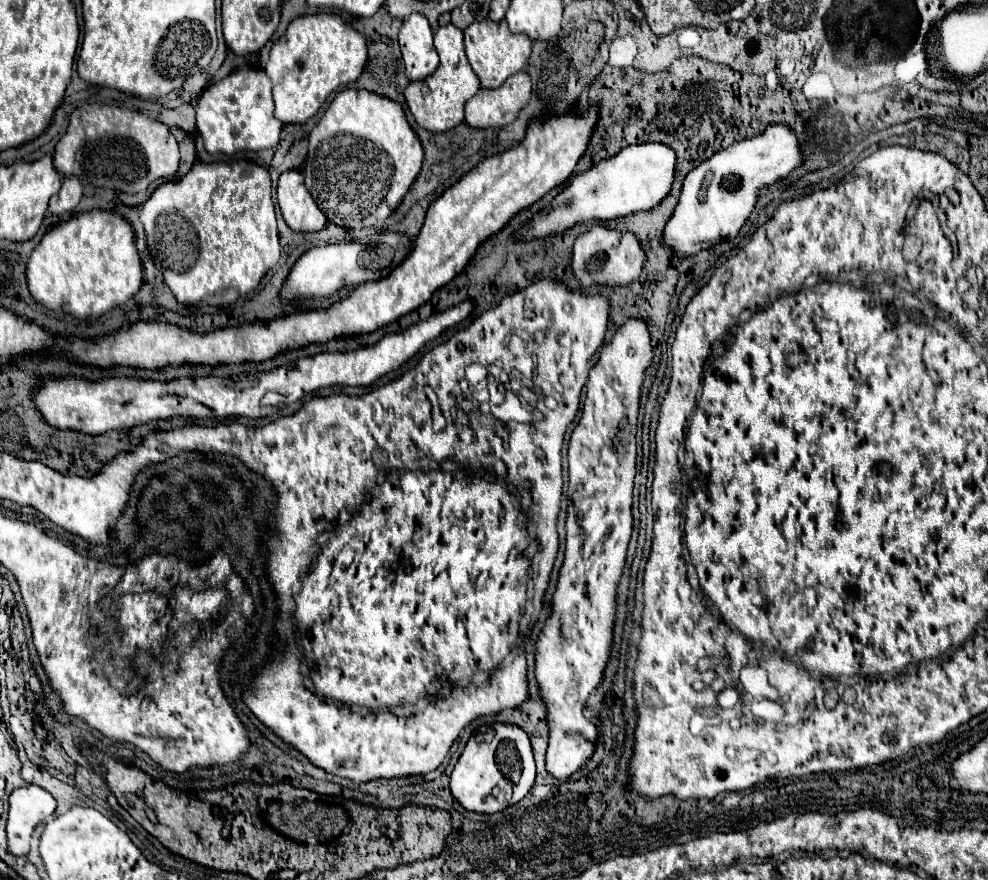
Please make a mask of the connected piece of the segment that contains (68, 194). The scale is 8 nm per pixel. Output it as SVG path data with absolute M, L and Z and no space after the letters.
M66 176L62 180L60 192L50 198L50 208L48 210L54 216L72 212L76 208L76 204L80 202L80 198L82 198L82 184L80 184L80 180L74 178L74 176Z

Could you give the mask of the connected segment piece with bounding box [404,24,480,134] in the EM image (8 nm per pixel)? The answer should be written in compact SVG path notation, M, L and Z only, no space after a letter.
M452 24L440 26L434 32L434 46L440 56L438 70L434 74L430 74L426 80L410 82L408 88L404 90L404 96L406 96L406 104L408 104L410 112L414 114L416 122L424 130L438 134L438 132L448 132L454 126L464 122L464 106L480 90L480 82L478 82L476 74L472 72L468 58L464 54L462 30L458 30Z

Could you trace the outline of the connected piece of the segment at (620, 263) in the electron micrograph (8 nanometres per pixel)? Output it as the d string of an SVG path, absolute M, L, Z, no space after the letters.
M594 226L590 232L578 236L574 242L570 268L574 272L574 278L578 280L580 288L596 288L596 286L628 286L638 276L646 262L644 248L630 232L618 232L608 230L602 226Z

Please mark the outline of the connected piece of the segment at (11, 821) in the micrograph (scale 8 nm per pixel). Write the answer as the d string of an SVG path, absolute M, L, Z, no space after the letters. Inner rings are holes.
M22 786L10 794L10 816L6 824L8 850L14 856L26 856L34 828L52 816L56 800L38 786Z

